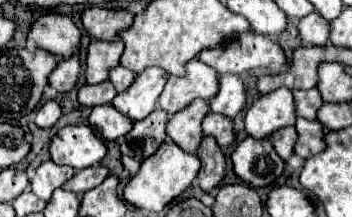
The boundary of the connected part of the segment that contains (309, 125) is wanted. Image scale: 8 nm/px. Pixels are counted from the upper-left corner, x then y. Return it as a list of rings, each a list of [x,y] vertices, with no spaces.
[[[298,118],[296,130],[298,130],[298,142],[296,142],[296,154],[298,156],[308,158],[308,156],[314,156],[326,148],[324,126],[318,120]]]

